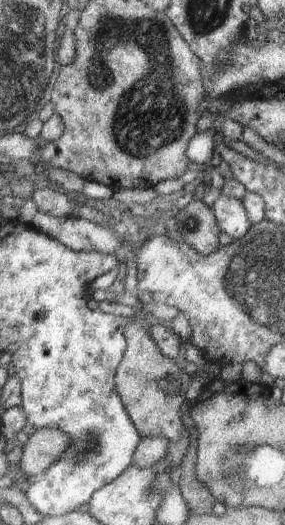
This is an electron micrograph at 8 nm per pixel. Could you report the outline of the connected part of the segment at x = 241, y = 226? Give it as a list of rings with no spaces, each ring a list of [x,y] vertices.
[[[220,194],[214,202],[213,211],[221,230],[234,240],[244,238],[253,225],[243,201],[236,197]]]

